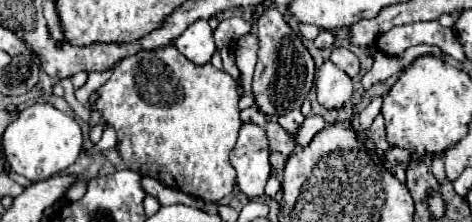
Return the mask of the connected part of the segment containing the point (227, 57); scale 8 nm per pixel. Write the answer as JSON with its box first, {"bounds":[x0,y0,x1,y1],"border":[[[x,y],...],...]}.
{"bounds":[219,47,240,79],"border":[[[224,47],[223,49],[219,50],[219,52],[222,59],[223,69],[234,79],[237,79],[240,76],[240,72],[236,66],[233,52],[229,47]]]}

